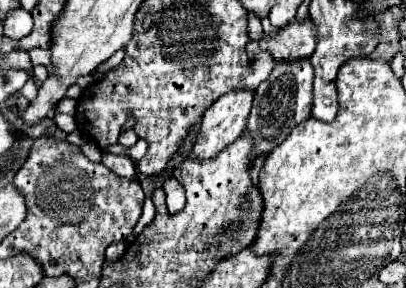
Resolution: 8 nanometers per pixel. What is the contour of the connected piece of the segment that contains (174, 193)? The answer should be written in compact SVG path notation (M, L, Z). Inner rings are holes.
M167 177L163 183L163 191L167 197L167 207L169 211L181 211L185 207L185 191L181 187L181 183L173 177Z

